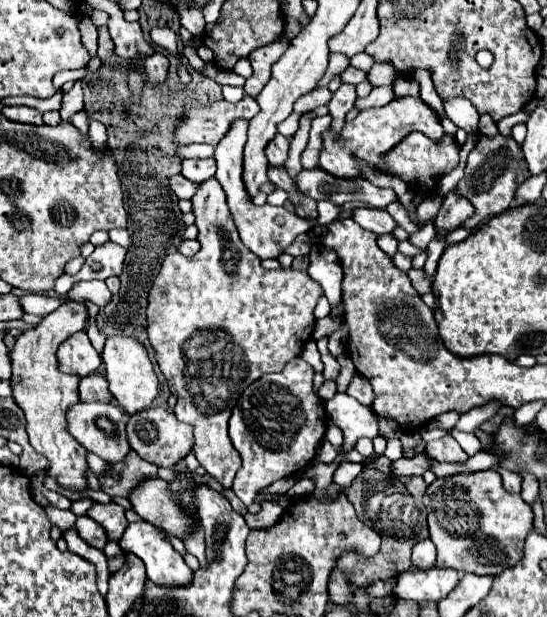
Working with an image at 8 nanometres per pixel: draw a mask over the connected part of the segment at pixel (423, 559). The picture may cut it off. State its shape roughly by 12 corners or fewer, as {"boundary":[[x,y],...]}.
{"boundary":[[429,538],[413,546],[413,564],[429,570],[435,564],[435,546]]}

